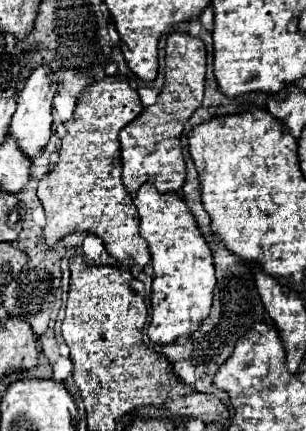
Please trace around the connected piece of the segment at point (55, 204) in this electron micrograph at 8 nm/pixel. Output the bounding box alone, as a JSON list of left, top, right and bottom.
[38,75,150,269]

